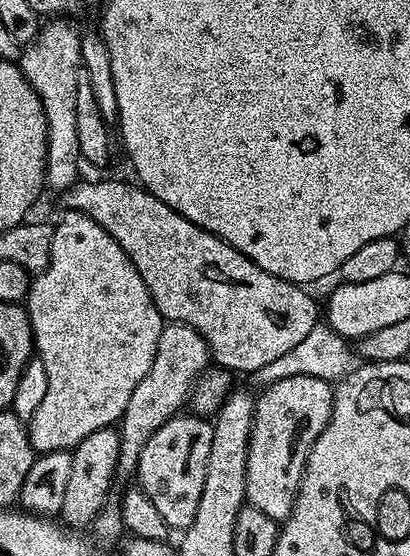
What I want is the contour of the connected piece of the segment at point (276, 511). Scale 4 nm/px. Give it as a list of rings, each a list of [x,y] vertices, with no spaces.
[[[294,376],[266,385],[260,392],[263,393],[258,393],[255,400],[245,486],[241,492],[247,495],[246,503],[261,510],[261,514],[269,514],[269,518],[282,522],[293,510],[311,447],[331,417],[333,388],[321,378]]]

